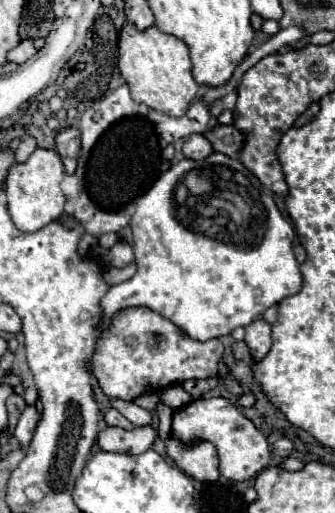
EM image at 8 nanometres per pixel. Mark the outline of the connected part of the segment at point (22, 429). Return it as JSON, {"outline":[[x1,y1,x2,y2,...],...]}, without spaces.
{"outline":[[26,406,26,410,22,412,20,420,18,420,18,426,16,426,16,440,20,442,22,448,26,448,32,440,32,434,34,434,34,428,36,428,36,422,38,422,38,412,34,406]]}

